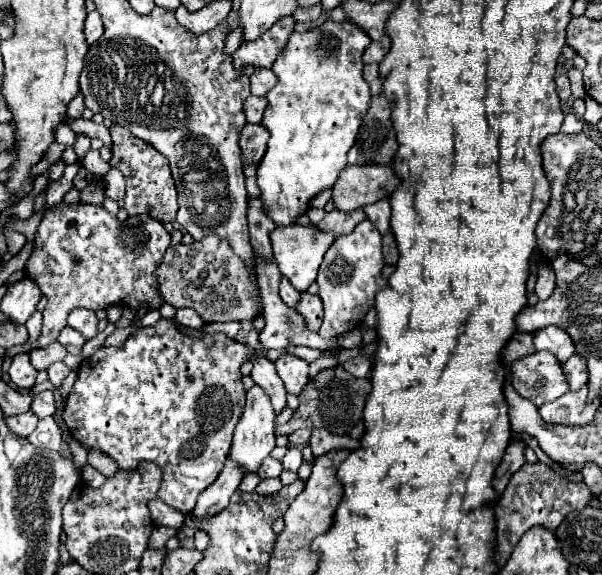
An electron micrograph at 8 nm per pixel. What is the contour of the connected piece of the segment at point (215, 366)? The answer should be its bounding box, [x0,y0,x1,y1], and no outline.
[64,318,322,514]

